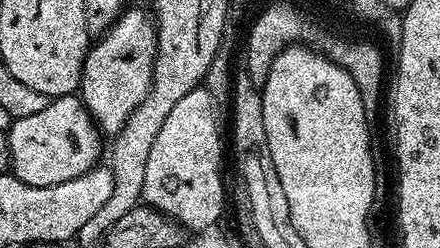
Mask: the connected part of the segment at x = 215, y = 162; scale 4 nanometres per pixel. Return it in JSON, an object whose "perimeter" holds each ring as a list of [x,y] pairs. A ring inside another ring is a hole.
{"perimeter":[[[204,84],[196,86],[174,104],[154,139],[154,148],[150,148],[150,160],[146,160],[143,201],[192,232],[219,223],[224,210],[220,126],[210,92]]]}

